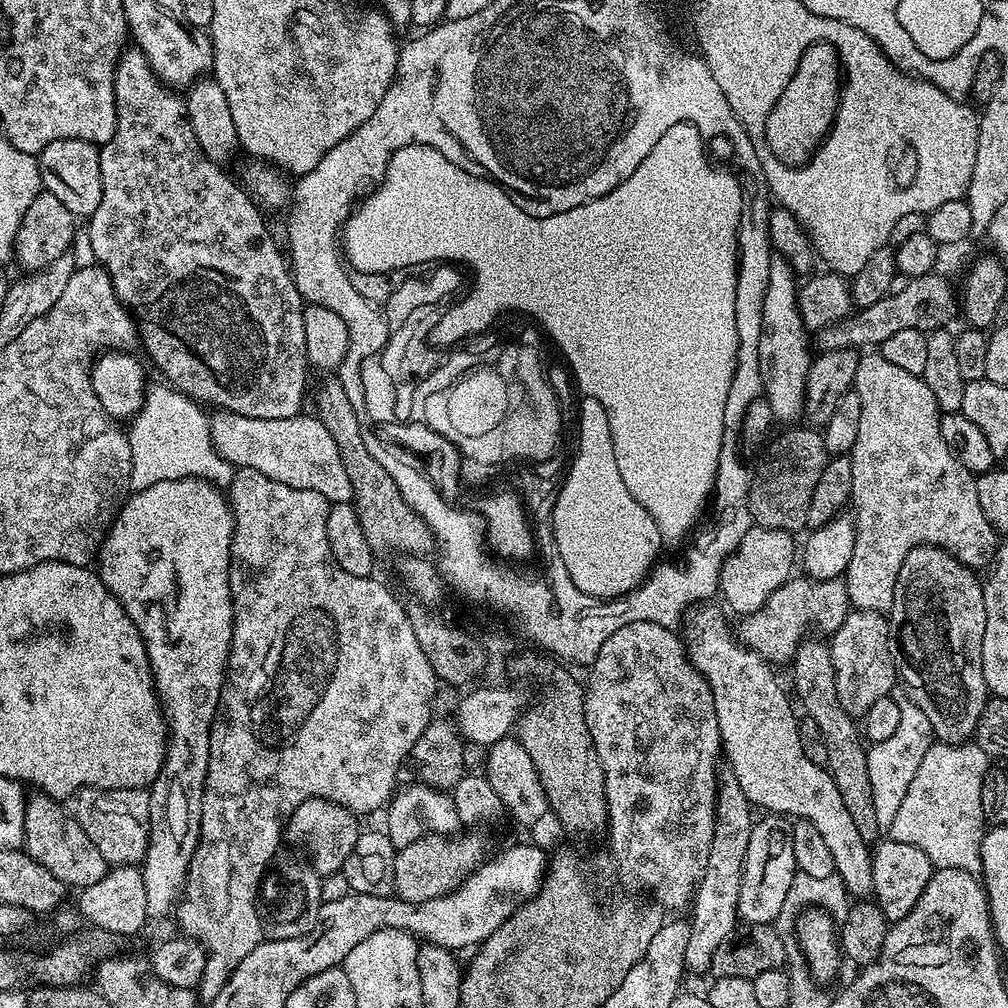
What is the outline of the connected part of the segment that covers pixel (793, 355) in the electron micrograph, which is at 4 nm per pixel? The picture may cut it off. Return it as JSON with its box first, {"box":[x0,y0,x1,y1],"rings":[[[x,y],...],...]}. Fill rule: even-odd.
{"box":[758,255,814,422],"rings":[[[773,255],[766,302],[762,302],[762,338],[758,338],[758,366],[762,374],[763,397],[768,400],[777,421],[796,422],[804,415],[807,372],[814,359],[808,349],[810,332],[805,328],[797,304],[798,280],[783,256]]]}

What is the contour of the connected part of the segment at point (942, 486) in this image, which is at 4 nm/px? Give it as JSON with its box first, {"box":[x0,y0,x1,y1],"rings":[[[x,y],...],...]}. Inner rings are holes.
{"box":[842,350,998,614],"rings":[[[872,350],[860,357],[854,391],[858,394],[858,398],[862,398],[862,418],[858,418],[858,442],[854,442],[850,453],[852,469],[854,470],[854,486],[852,487],[850,508],[856,521],[856,537],[854,538],[854,554],[850,554],[850,566],[842,579],[848,591],[849,605],[853,609],[887,614],[892,610],[894,586],[898,582],[898,570],[902,570],[902,562],[910,549],[929,544],[935,548],[946,550],[954,558],[958,558],[958,562],[962,562],[970,569],[984,570],[995,556],[998,533],[990,526],[990,522],[986,522],[986,514],[982,514],[982,505],[978,502],[976,476],[960,461],[953,445],[942,438],[942,430],[940,429],[942,413],[933,392],[930,391],[930,386],[926,386],[923,376],[915,376],[908,373],[907,370],[901,370],[900,367],[886,362],[886,358],[882,358],[879,351]]]}

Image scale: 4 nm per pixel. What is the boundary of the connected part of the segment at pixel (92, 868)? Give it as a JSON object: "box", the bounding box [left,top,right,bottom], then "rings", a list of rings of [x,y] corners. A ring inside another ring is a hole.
{"box":[23,795,110,890],"rings":[[[32,795],[27,797],[28,805],[24,811],[23,851],[35,862],[46,866],[69,889],[83,890],[86,886],[94,886],[94,882],[102,882],[110,866],[106,858],[102,858],[98,846],[86,838],[86,830],[78,826],[75,815],[71,811],[64,812],[65,805],[51,796]]]}

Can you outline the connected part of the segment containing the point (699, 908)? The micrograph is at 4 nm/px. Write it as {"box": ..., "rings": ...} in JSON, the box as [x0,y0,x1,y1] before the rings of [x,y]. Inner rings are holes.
{"box":[685,767,754,973],"rings":[[[721,767],[716,774],[716,809],[714,810],[714,838],[710,841],[710,858],[706,858],[706,870],[690,905],[688,929],[690,938],[686,945],[685,969],[689,973],[705,972],[712,967],[714,950],[733,939],[738,925],[738,890],[742,890],[742,866],[746,862],[746,846],[750,846],[750,834],[754,823],[753,805],[748,803],[734,770]]]}

